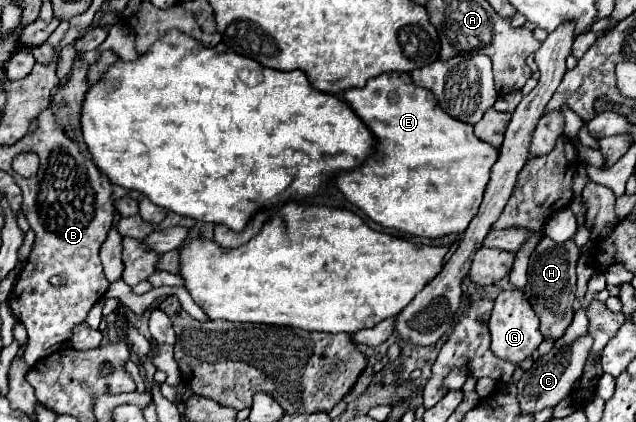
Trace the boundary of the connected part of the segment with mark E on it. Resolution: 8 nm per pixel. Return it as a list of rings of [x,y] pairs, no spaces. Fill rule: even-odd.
[[[388,72],[388,74],[382,74],[382,76],[376,76],[372,78],[364,88],[350,88],[342,94],[342,98],[352,106],[352,110],[364,120],[364,124],[374,132],[376,140],[378,140],[378,158],[372,158],[368,160],[364,166],[352,170],[352,172],[344,172],[344,174],[338,174],[336,176],[336,186],[342,190],[342,194],[352,202],[356,204],[358,208],[362,208],[374,222],[386,226],[386,228],[396,228],[396,230],[402,230],[402,232],[408,232],[408,234],[414,234],[414,236],[422,236],[422,238],[442,238],[442,236],[448,236],[448,234],[464,234],[468,224],[472,222],[472,218],[478,214],[478,208],[482,204],[482,196],[484,196],[484,190],[488,186],[488,180],[490,180],[490,168],[492,164],[498,160],[498,150],[482,140],[478,140],[472,132],[472,124],[466,124],[466,122],[460,122],[452,116],[448,116],[436,102],[436,96],[426,90],[426,88],[420,88],[414,84],[414,80],[410,78],[408,72]]]

